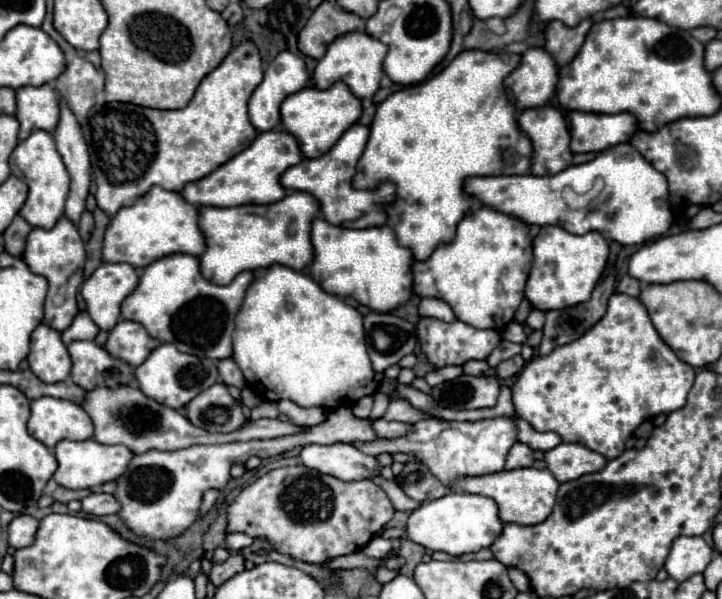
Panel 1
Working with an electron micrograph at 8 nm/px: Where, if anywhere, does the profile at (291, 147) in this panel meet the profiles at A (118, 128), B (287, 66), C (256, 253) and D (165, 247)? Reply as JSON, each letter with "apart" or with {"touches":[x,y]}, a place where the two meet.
{"A":{"touches":[220,165]},"B":{"touches":[268,130]},"C":{"touches":[245,204]},"D":{"touches":[187,200]}}

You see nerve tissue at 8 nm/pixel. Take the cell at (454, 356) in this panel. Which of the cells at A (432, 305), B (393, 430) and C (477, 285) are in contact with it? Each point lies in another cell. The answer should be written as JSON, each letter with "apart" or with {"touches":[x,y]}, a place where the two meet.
{"A":{"touches":[438,319]},"B":"apart","C":{"touches":[477,327]}}

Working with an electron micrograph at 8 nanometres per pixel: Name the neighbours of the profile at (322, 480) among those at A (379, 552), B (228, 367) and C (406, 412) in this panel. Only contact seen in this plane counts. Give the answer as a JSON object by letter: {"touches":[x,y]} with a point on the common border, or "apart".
{"A":{"touches":[369,541]},"B":"apart","C":"apart"}

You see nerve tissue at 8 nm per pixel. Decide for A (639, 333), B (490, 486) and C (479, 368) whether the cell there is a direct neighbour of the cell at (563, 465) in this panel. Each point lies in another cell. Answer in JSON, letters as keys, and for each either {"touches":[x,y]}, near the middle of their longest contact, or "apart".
{"A":{"touches":[588,448]},"B":{"touches":[553,475]},"C":"apart"}

